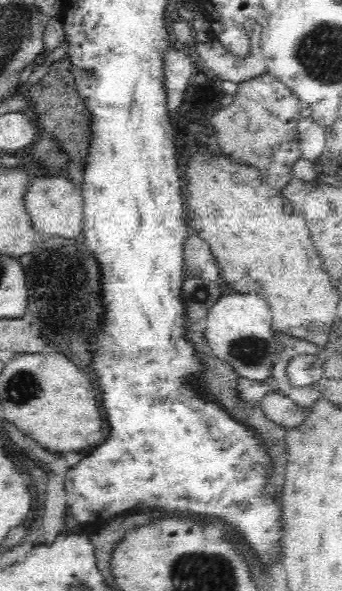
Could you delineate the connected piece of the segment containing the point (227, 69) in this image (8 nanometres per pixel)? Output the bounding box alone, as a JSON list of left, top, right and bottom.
[197,19,271,84]

